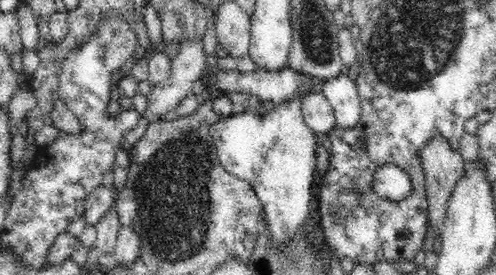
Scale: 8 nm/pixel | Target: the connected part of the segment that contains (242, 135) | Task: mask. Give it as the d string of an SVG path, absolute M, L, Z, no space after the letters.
M312 77L312 86L306 88L302 94L294 94L288 102L276 104L266 115L256 115L251 112L231 114L218 122L209 126L209 135L215 144L217 155L221 165L236 178L246 181L256 193L259 202L262 204L265 224L270 230L270 247L286 247L298 234L302 228L304 220L309 216L310 202L314 198L314 174L316 174L315 150L319 140L315 137L315 132L306 126L301 113L301 102L308 96L314 96L322 92L324 80Z

